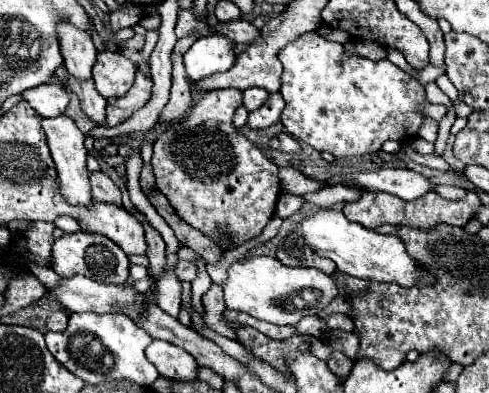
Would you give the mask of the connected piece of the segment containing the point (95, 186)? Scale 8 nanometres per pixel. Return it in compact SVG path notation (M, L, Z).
M101 171L91 173L91 189L93 189L93 199L95 201L121 205L121 191L105 173L101 173Z

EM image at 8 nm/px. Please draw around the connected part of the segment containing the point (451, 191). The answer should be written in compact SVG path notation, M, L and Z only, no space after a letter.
M435 185L435 189L431 189L433 193L445 197L445 199L461 199L465 195L463 189L459 187L449 187L449 185Z

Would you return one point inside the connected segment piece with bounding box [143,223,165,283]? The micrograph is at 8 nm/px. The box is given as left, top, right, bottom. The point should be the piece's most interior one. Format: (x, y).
(156, 246)

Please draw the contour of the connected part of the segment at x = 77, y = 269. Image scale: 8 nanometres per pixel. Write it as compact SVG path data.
M65 233L59 237L53 245L53 269L61 277L73 277L73 275L85 275L99 283L115 283L123 285L129 277L129 259L127 255L107 237L97 233Z

